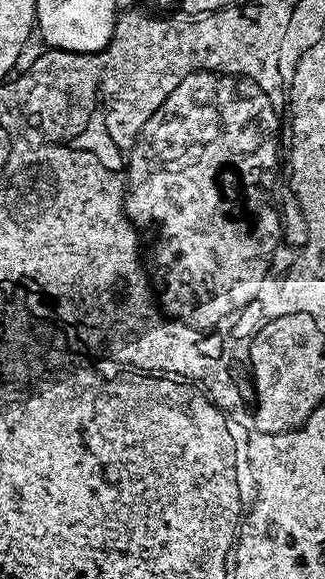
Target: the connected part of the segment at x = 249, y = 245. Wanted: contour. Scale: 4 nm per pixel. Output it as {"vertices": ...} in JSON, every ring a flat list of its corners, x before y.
{"vertices":[[194,70,189,76,179,79,179,83,163,98,161,108,145,120,139,129,129,151,131,163,125,169,125,197,123,209,136,227,155,225,159,229,159,239,155,242,155,266,163,273,163,302,161,310,164,315,175,320,182,320,188,326,206,332,210,326,218,324,230,314,238,315,261,292,263,281,271,269,271,259,281,245,281,214,271,203,271,189,275,186,275,169,281,166,281,119,273,108,271,97,251,78,237,74,217,74,214,70]]}

